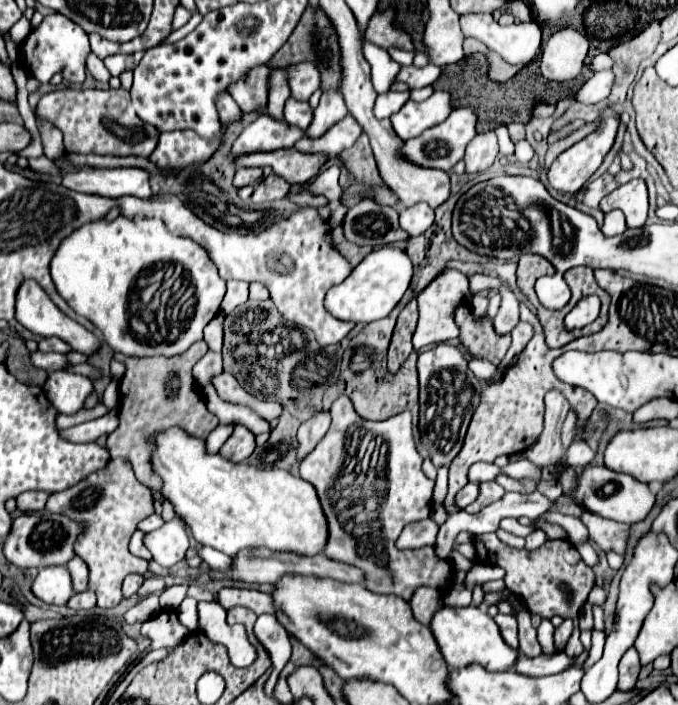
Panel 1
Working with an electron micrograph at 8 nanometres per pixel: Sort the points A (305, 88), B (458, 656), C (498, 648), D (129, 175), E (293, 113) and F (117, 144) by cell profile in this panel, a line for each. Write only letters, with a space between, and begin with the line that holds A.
A
B C
D
E
F

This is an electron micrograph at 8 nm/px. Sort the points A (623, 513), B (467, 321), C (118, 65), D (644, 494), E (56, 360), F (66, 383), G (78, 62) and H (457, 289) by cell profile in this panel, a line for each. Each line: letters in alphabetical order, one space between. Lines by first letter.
A D
B
C
E
F
G
H

